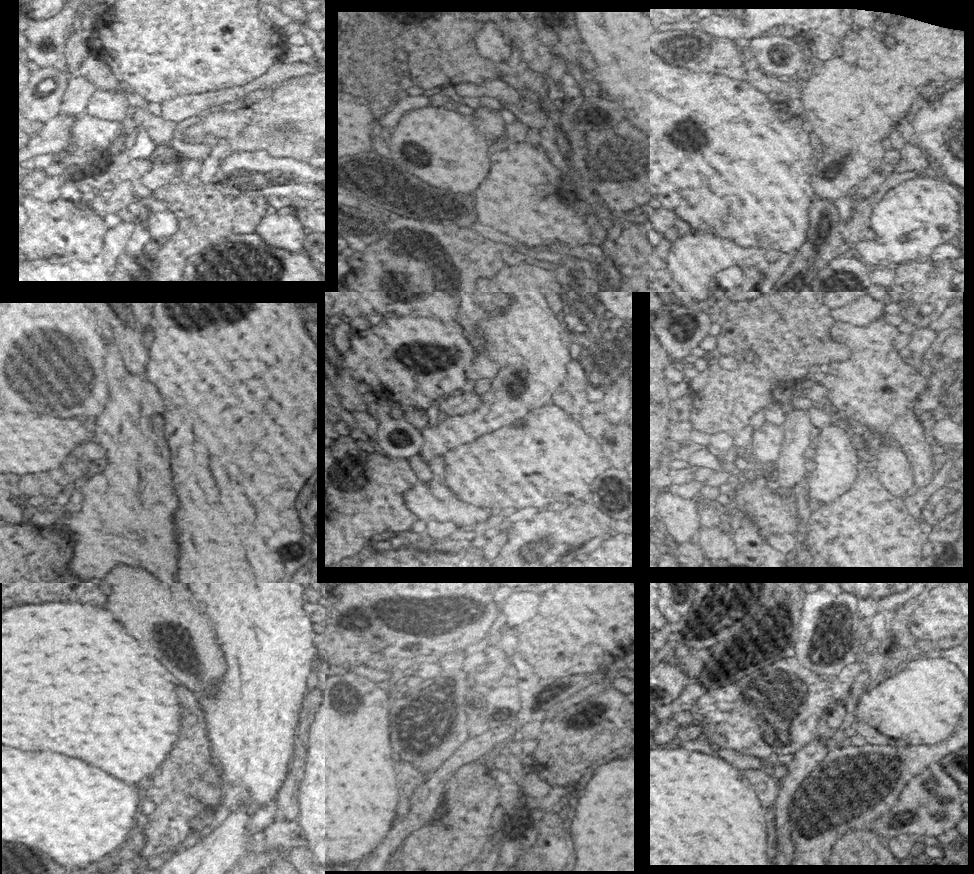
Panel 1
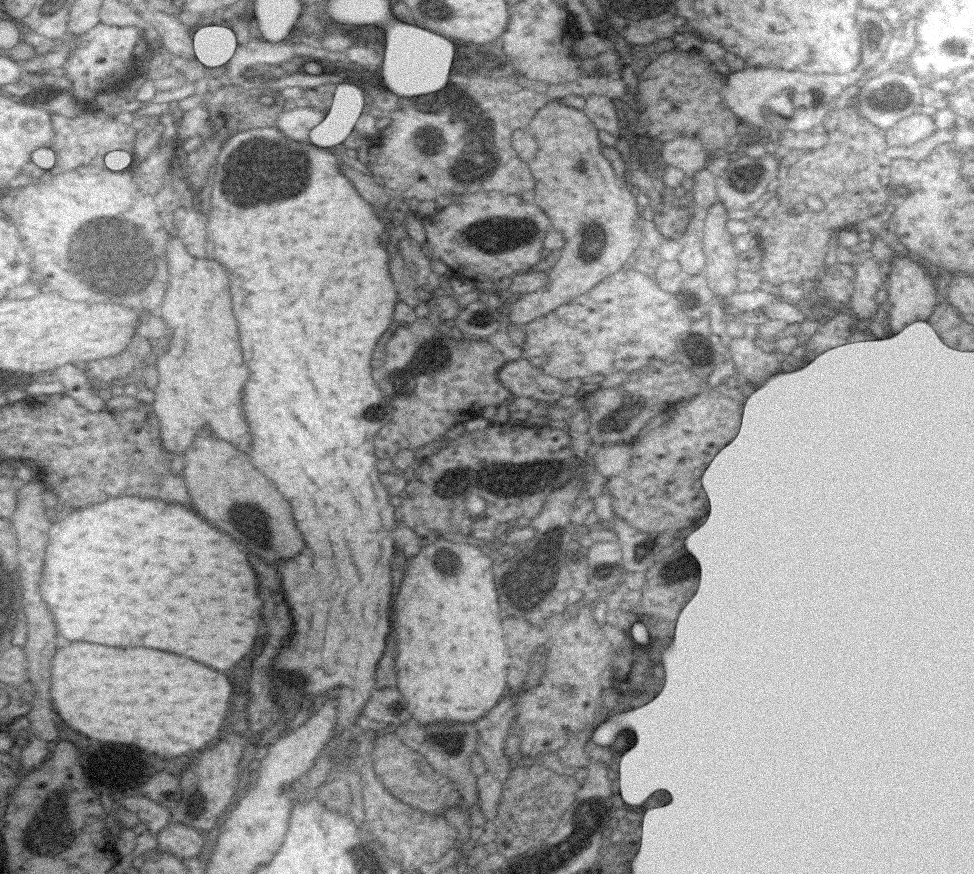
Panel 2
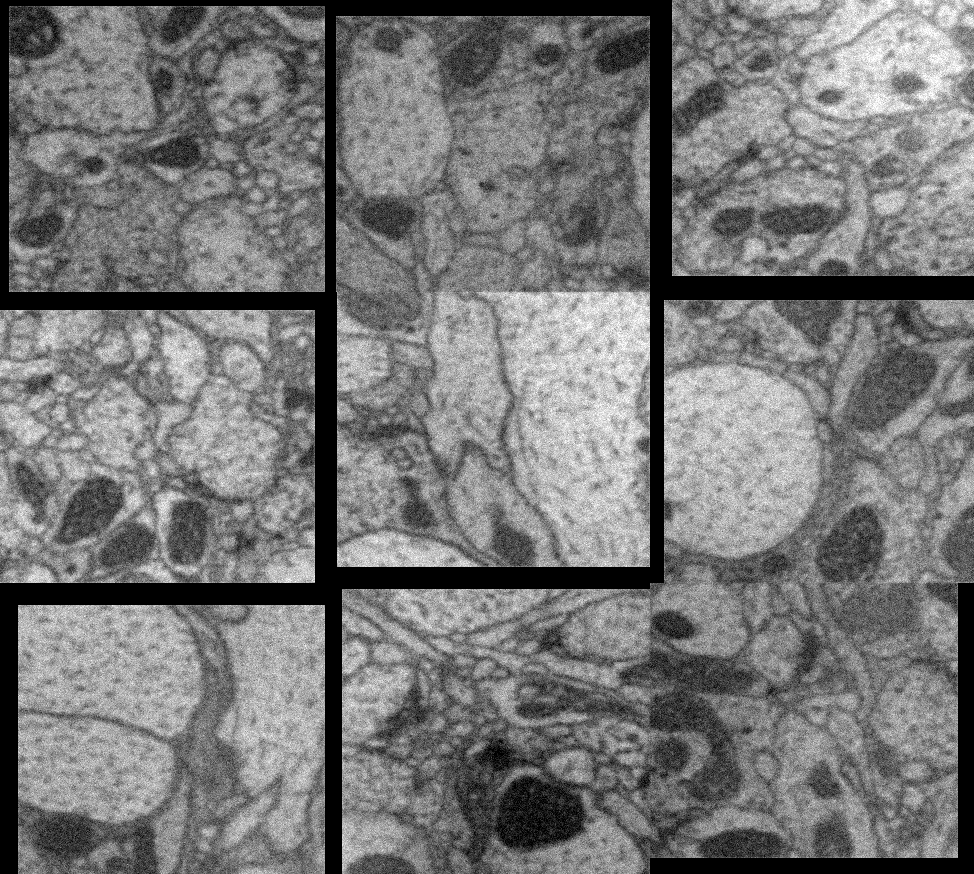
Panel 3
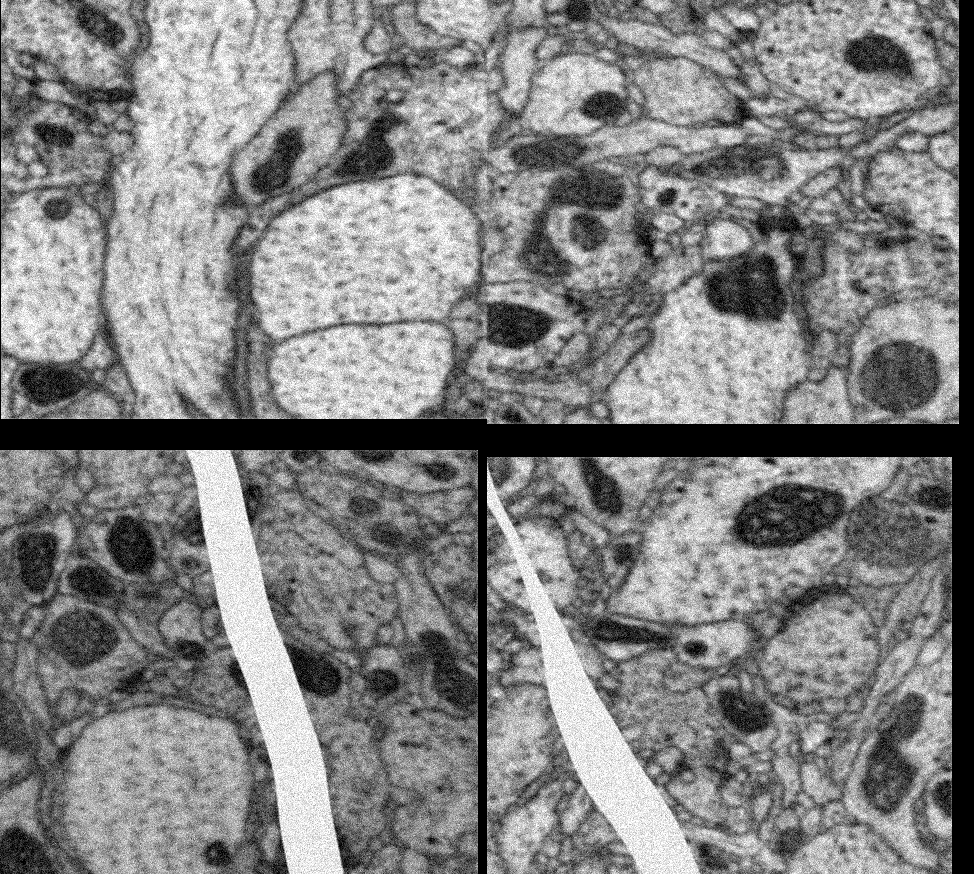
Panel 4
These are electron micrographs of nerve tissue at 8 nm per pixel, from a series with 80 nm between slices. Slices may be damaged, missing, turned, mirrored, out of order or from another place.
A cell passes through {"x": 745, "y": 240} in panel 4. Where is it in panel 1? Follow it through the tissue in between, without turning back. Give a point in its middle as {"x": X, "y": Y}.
{"x": 285, "y": 231}

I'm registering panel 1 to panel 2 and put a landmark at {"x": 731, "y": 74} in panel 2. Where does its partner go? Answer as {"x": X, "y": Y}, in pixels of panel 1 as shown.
{"x": 682, "y": 242}

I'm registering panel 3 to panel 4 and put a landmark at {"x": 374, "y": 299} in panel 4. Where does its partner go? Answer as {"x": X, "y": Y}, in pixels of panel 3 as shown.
{"x": 77, "y": 689}

